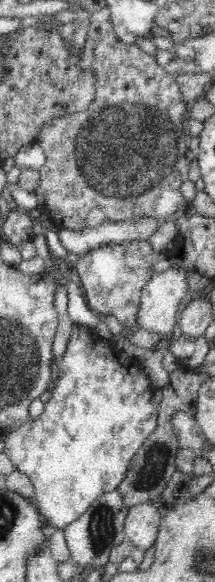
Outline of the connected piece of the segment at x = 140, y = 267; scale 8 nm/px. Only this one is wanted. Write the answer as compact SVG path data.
M135 239L121 244L107 244L80 255L74 270L80 278L88 307L102 317L115 316L128 331L137 331L140 328L136 323L141 293L153 277L153 270L146 265L151 252L149 240Z

